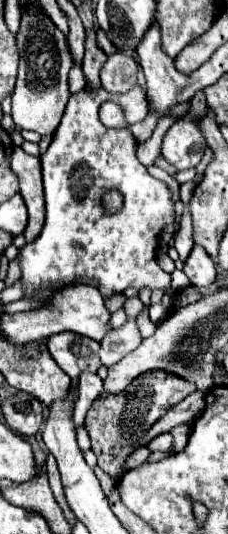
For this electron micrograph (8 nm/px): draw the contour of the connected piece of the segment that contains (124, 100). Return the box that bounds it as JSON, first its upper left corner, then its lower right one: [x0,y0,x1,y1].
[20,85,176,297]

